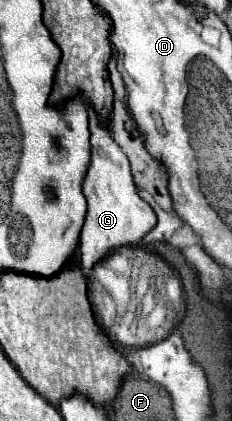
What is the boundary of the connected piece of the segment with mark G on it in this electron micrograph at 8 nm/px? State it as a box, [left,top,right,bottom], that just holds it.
[79,109,155,273]

